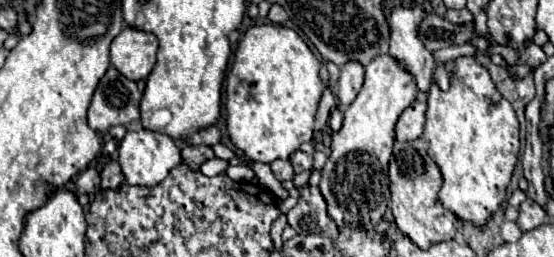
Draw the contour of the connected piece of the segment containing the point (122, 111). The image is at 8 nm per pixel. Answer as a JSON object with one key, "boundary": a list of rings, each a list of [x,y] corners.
{"boundary":[[[108,68],[102,76],[92,104],[90,104],[90,128],[98,134],[108,134],[112,126],[128,126],[140,118],[140,90],[136,82],[122,76],[116,68]]]}

